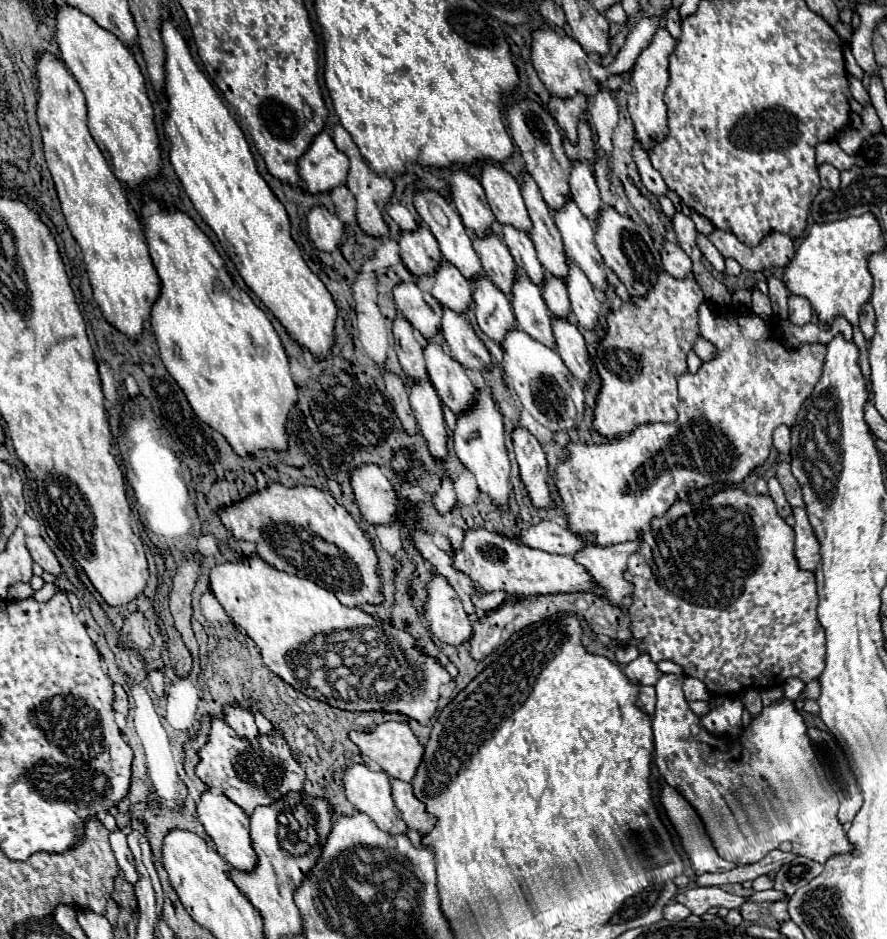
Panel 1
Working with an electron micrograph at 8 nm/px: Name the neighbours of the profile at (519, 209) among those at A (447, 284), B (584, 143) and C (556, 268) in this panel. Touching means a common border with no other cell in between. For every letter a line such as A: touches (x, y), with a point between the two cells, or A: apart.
A: apart
B: apart
C: touches (527, 209)

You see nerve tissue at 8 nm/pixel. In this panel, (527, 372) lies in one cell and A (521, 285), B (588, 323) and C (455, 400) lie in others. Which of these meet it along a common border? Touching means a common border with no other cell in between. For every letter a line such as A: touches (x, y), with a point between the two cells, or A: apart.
A: touches (535, 339)
B: apart
C: apart

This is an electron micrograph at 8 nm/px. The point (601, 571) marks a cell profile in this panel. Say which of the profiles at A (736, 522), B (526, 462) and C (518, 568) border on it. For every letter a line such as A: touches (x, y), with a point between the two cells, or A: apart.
A: touches (626, 566)
B: apart
C: touches (588, 572)

